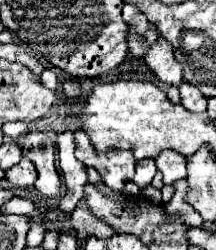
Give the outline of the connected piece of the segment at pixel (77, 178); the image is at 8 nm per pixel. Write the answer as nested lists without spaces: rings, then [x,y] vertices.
[[[60,133],[56,135],[58,141],[58,153],[60,153],[60,169],[62,169],[62,183],[64,183],[64,195],[58,201],[58,211],[70,215],[78,201],[82,199],[84,183],[88,181],[86,169],[80,161],[74,159],[74,139],[72,133]]]

